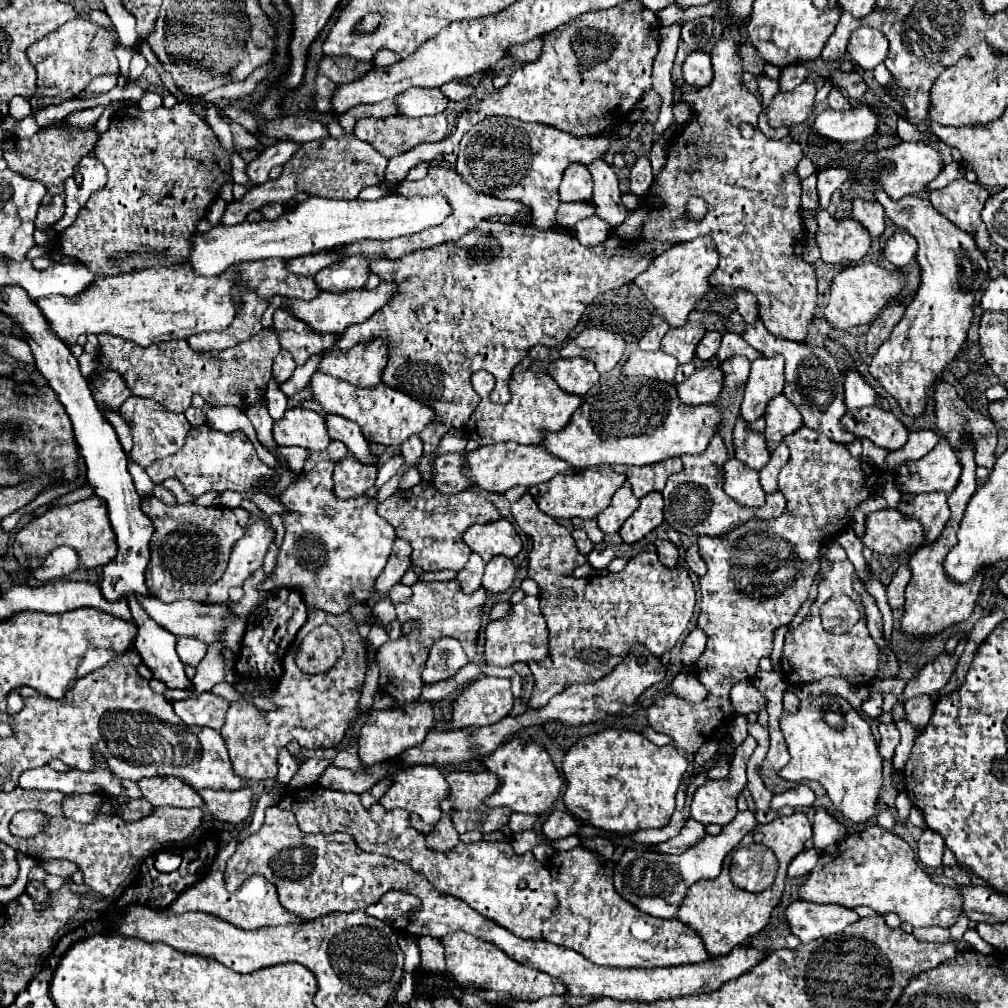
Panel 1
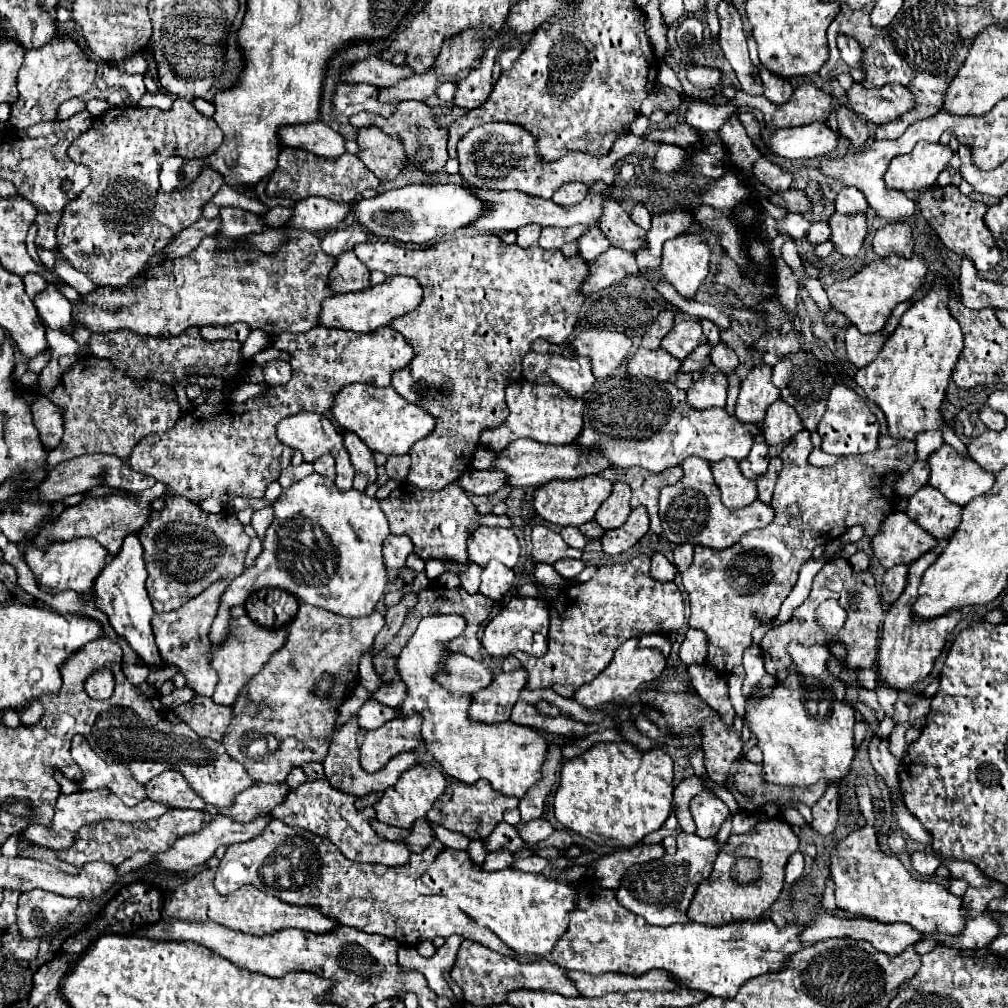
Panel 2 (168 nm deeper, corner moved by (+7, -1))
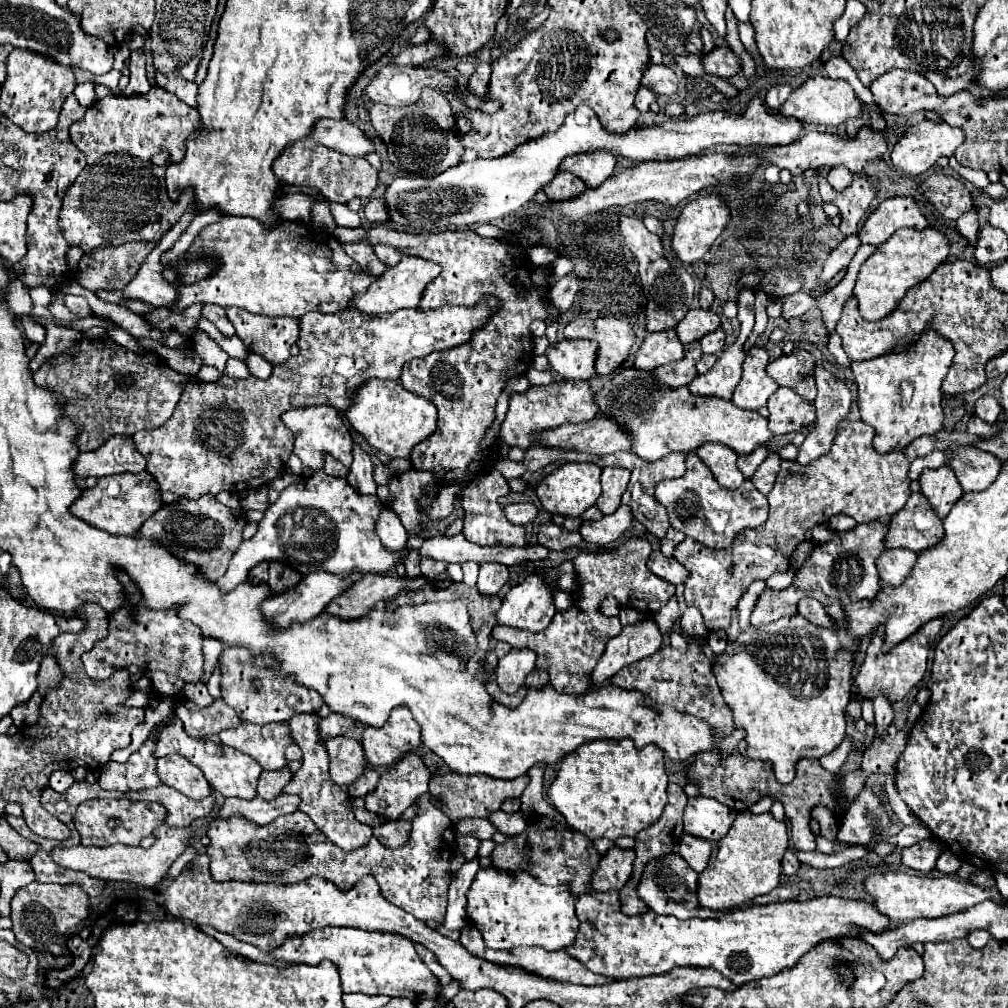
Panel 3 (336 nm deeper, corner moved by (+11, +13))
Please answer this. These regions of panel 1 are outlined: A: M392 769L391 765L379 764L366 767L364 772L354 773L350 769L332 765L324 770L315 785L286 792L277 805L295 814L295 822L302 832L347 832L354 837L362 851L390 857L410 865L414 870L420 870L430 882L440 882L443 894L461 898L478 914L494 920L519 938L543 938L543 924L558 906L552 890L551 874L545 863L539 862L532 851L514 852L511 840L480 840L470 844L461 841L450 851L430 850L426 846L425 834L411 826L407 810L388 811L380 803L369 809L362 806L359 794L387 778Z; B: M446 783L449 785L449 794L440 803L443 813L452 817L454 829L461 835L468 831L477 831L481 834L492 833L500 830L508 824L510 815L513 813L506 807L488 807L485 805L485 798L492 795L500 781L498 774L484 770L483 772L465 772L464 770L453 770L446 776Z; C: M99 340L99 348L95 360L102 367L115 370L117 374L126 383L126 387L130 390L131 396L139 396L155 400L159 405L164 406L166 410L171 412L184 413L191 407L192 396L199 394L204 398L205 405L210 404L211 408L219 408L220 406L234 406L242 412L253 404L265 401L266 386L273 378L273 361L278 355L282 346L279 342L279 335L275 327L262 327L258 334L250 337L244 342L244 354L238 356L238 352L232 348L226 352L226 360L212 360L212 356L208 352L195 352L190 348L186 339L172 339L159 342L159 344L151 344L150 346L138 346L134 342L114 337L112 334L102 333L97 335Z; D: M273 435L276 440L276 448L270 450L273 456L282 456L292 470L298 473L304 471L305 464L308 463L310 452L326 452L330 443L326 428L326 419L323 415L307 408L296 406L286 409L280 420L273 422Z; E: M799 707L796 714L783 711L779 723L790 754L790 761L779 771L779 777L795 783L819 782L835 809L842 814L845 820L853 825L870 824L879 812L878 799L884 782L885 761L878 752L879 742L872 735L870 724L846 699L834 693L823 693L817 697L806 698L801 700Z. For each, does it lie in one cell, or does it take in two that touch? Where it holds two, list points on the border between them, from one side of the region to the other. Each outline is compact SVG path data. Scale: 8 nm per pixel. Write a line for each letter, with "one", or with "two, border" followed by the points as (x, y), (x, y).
A: two, border (316, 784), (337, 789), (358, 794)
B: one
C: one
D: two, border (278, 445), (305, 447), (309, 452)
E: one

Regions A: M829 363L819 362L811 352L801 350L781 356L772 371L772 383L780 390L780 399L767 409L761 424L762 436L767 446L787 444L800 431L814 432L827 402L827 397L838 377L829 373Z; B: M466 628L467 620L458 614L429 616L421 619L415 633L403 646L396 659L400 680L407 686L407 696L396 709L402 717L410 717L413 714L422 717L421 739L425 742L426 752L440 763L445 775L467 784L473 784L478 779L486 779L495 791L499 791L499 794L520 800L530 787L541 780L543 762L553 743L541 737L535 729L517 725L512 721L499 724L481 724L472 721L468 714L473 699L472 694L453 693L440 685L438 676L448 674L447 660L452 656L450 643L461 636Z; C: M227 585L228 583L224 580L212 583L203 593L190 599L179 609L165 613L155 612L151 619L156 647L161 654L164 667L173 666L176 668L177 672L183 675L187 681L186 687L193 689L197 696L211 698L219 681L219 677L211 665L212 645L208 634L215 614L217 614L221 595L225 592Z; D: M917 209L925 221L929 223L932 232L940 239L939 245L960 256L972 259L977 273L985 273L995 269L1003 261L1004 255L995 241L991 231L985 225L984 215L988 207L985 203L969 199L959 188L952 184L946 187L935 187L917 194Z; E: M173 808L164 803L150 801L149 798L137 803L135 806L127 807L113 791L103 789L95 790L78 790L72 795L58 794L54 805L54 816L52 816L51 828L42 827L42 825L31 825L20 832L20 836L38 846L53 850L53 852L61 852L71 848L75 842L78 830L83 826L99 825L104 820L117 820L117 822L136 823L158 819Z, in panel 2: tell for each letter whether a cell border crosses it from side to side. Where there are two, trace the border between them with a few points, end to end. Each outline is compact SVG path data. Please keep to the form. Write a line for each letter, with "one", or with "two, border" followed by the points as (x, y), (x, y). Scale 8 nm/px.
A: two, border (780, 399), (784, 400), (798, 414), (806, 429)
B: one
C: one
D: one
E: one

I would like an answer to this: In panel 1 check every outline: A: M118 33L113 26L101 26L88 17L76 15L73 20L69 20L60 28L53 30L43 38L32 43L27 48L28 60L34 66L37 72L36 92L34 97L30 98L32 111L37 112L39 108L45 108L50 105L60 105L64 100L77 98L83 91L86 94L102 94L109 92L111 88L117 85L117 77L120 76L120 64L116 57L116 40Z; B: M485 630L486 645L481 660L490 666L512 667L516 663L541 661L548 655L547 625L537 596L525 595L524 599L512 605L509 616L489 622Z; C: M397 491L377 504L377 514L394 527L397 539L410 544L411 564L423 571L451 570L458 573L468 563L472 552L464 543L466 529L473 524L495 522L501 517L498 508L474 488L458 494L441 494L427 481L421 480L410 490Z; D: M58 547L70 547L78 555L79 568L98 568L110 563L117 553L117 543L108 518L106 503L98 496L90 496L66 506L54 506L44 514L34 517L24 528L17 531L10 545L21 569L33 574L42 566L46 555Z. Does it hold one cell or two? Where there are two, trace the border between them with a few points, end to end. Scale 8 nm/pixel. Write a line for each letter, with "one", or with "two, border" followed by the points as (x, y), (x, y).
A: two, border (116, 77), (113, 74), (99, 75), (82, 90)
B: one
C: one
D: one

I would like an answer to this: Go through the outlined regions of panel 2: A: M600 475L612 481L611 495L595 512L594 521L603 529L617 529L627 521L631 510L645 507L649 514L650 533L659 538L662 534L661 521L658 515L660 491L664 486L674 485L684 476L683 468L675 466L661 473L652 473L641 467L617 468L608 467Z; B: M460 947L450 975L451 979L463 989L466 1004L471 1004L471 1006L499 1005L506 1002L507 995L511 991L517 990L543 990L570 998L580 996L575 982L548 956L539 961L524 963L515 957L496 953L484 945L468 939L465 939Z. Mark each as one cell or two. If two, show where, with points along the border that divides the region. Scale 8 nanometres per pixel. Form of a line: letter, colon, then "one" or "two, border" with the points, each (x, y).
A: two, border (612, 482), (623, 481), (630, 489), (629, 505), (632, 508)
B: one

